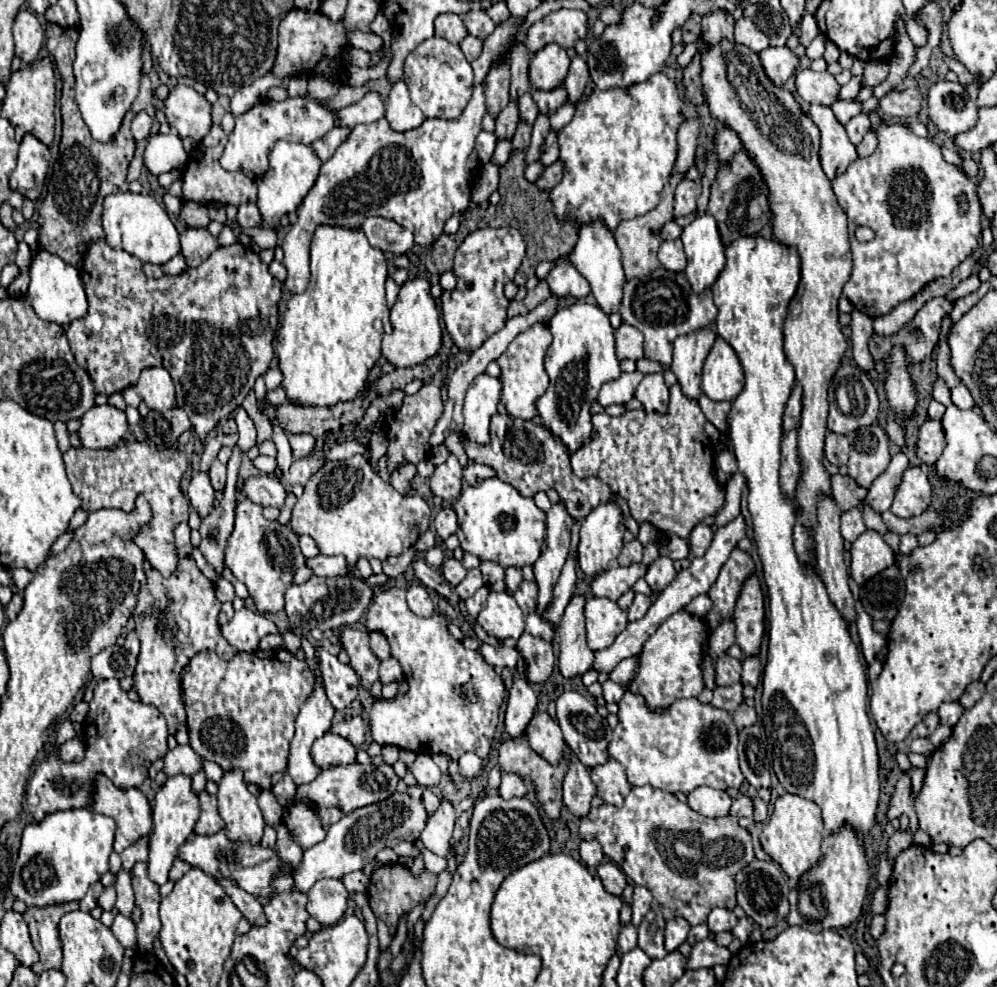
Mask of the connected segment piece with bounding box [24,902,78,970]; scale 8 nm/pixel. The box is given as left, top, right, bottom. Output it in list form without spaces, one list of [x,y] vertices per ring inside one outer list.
[[[78,902],[50,904],[50,906],[30,906],[24,912],[28,922],[32,944],[40,954],[40,962],[46,970],[60,970],[62,964],[62,942],[58,932],[60,916],[78,910]]]

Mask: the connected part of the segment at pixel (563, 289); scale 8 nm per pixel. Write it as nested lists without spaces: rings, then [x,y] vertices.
[[[560,256],[550,274],[546,276],[548,288],[552,294],[566,298],[566,296],[574,296],[574,298],[582,298],[590,294],[590,284],[588,280],[574,268],[574,264],[568,260],[568,256]]]

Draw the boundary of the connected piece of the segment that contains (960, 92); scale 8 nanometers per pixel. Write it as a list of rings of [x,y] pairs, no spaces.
[[[936,82],[928,94],[928,114],[948,136],[970,132],[978,122],[978,106],[960,82]]]

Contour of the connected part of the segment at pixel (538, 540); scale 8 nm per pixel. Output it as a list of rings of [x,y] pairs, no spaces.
[[[488,478],[478,486],[468,486],[454,500],[452,508],[458,514],[458,540],[464,552],[480,560],[498,562],[502,568],[510,564],[520,568],[524,564],[532,566],[538,560],[546,538],[546,514],[532,498],[520,496],[510,484],[500,478]]]

